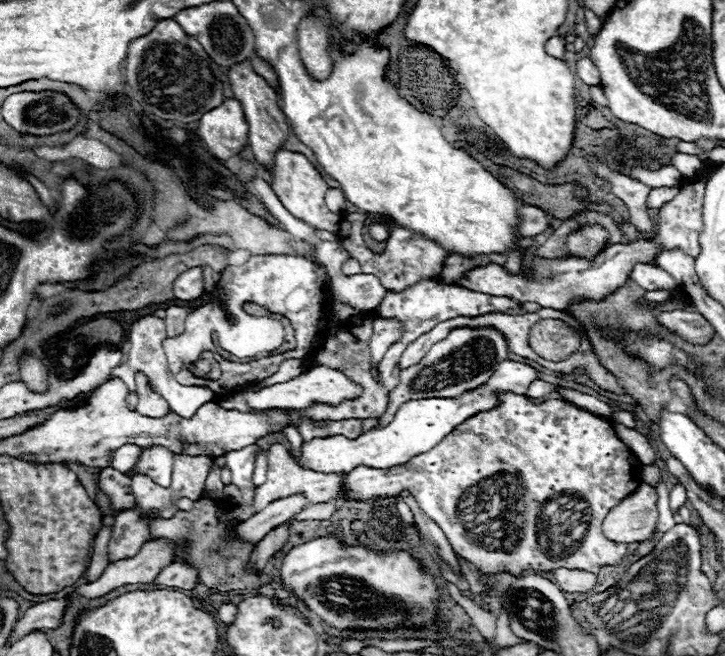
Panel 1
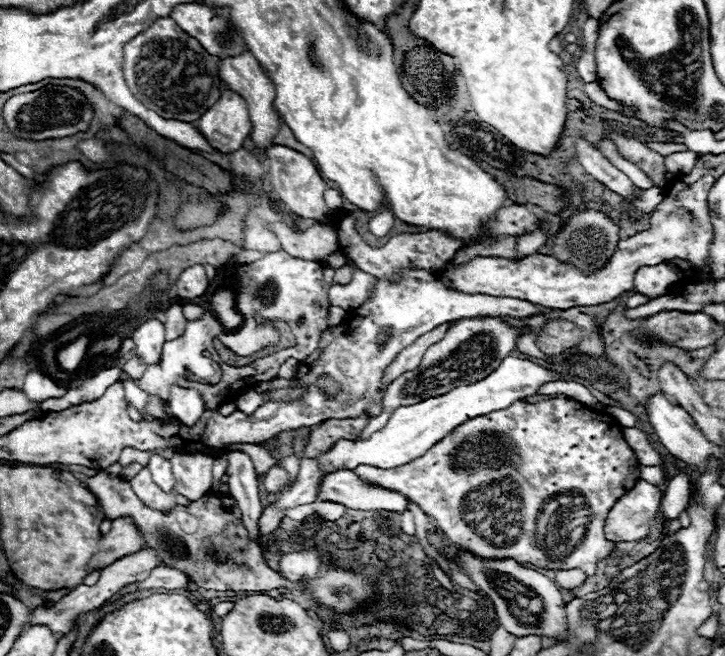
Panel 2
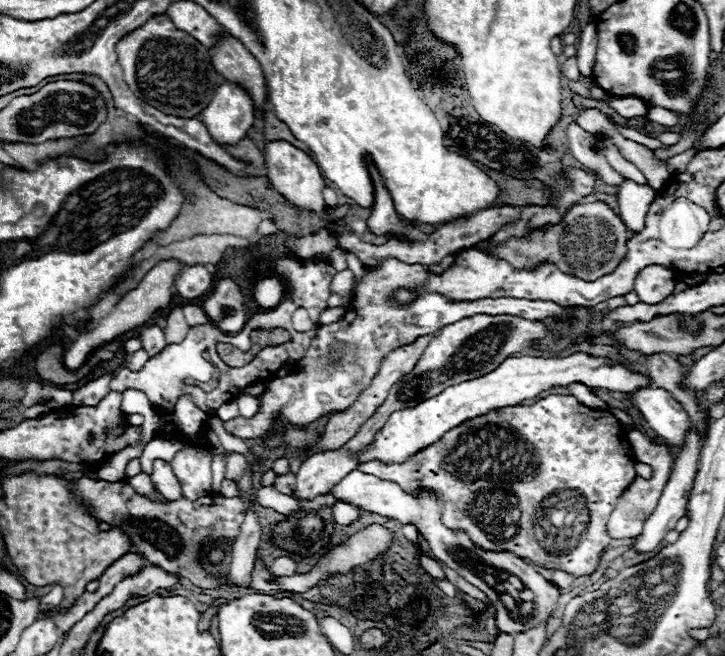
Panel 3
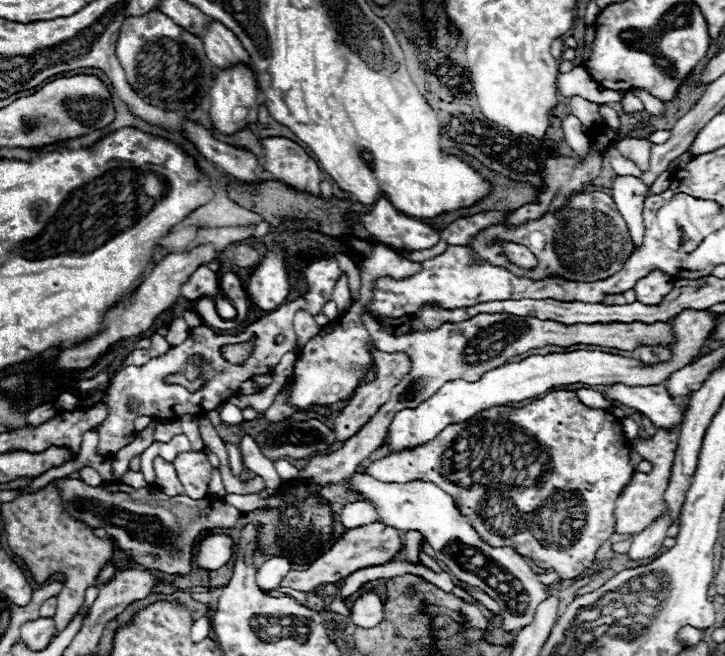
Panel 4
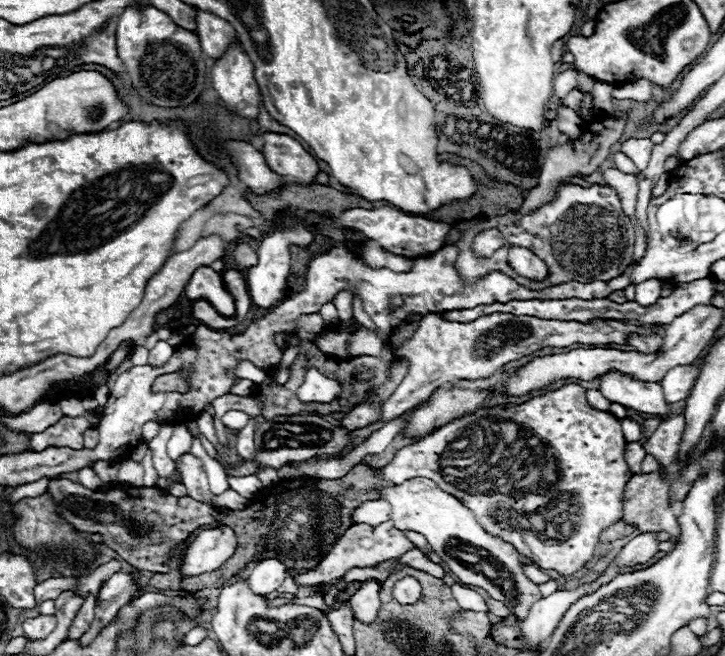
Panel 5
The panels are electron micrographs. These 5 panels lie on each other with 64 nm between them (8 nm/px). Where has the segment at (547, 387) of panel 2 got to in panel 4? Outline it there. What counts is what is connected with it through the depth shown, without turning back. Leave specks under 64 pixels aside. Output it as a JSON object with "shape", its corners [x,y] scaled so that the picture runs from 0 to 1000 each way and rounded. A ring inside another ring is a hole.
{"shape":[[[800,591],[797,595],[797,607],[811,619],[811,622],[828,622],[828,625],[839,625],[844,616],[841,610],[833,607],[833,601],[817,595],[817,591]]]}

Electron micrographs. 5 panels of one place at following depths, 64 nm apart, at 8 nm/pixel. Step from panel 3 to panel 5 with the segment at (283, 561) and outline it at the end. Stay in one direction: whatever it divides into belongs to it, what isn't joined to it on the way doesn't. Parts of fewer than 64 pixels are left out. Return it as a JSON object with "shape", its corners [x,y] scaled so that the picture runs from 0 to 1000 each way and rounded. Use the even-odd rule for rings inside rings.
{"shape":[[[361,854],[345,869],[342,893],[345,893],[345,899],[350,905],[370,909],[372,902],[378,902],[389,890],[392,875],[394,875],[394,866],[392,866],[389,857],[383,857],[383,854]]]}

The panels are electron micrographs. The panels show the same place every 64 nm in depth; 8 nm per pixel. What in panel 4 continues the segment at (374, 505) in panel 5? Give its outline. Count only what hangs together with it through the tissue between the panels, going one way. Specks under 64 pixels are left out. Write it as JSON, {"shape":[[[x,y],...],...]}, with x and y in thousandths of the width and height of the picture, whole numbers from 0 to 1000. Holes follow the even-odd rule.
{"shape":[[[488,765],[488,768],[480,768],[472,777],[472,784],[469,784],[469,796],[477,805],[516,799],[521,793],[524,793],[524,784],[521,784],[521,777],[519,777],[519,771],[513,765]]]}

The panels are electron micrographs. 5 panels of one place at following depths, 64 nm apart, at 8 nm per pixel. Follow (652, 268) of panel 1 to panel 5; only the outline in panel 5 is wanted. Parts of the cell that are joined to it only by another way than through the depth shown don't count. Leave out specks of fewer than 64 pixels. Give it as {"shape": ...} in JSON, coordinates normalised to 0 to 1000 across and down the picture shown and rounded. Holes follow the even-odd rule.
{"shape":[[[891,427],[877,433],[877,460],[891,466],[891,463],[902,463],[902,457],[910,454],[910,442],[916,439],[916,427]]]}

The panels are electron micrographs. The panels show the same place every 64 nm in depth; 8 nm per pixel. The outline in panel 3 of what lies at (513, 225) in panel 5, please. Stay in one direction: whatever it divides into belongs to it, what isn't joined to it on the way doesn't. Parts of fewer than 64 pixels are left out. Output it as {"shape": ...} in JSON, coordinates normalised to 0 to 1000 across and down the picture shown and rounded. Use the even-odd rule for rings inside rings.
{"shape":[[[819,305],[811,311],[789,314],[770,341],[761,341],[753,351],[734,351],[720,363],[703,363],[692,375],[684,375],[670,387],[698,396],[714,412],[737,412],[739,405],[759,399],[781,418],[797,421],[803,427],[822,427],[850,412],[858,390],[863,390],[866,384],[866,363],[866,348],[841,317],[841,311],[836,311],[833,305]]]}

